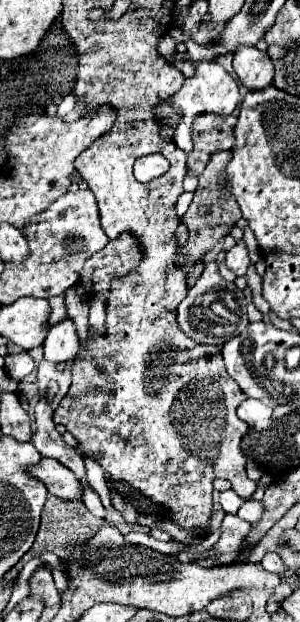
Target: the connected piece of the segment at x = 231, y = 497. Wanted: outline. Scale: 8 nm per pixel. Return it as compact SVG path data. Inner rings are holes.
M229 489L220 494L219 502L225 513L235 515L245 499Z

